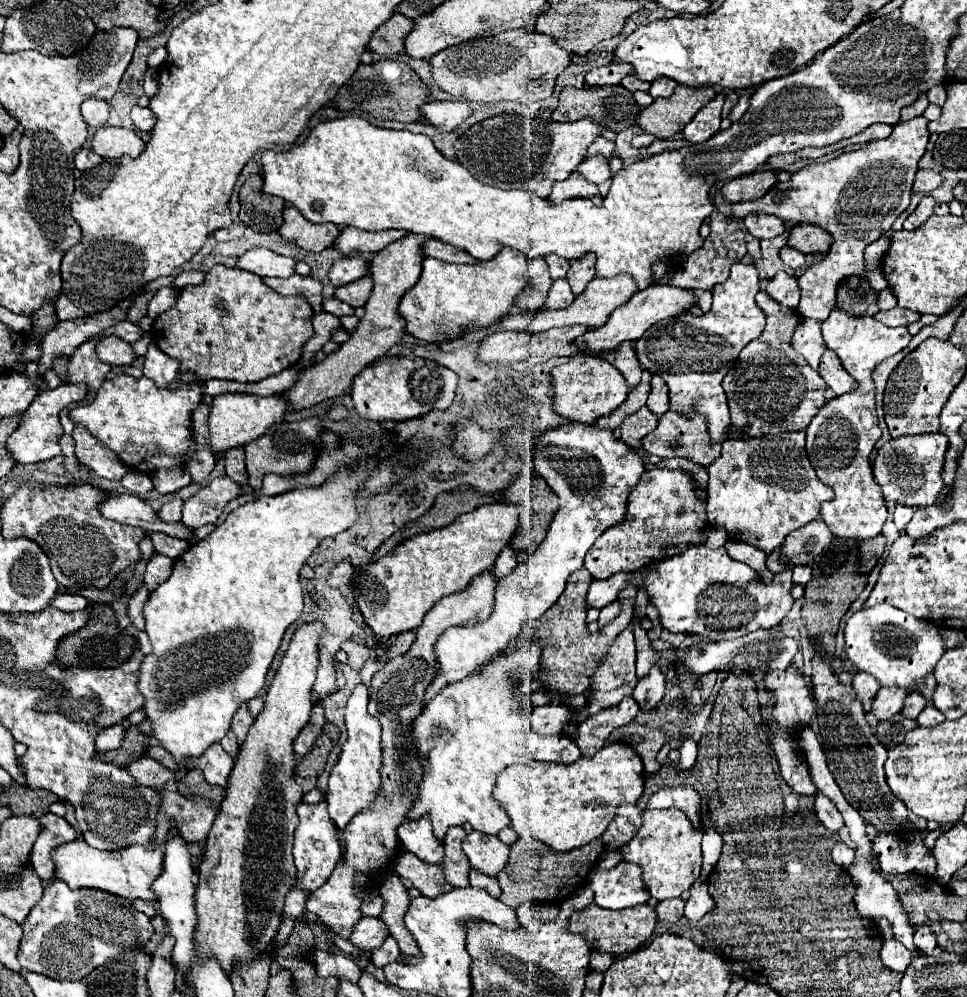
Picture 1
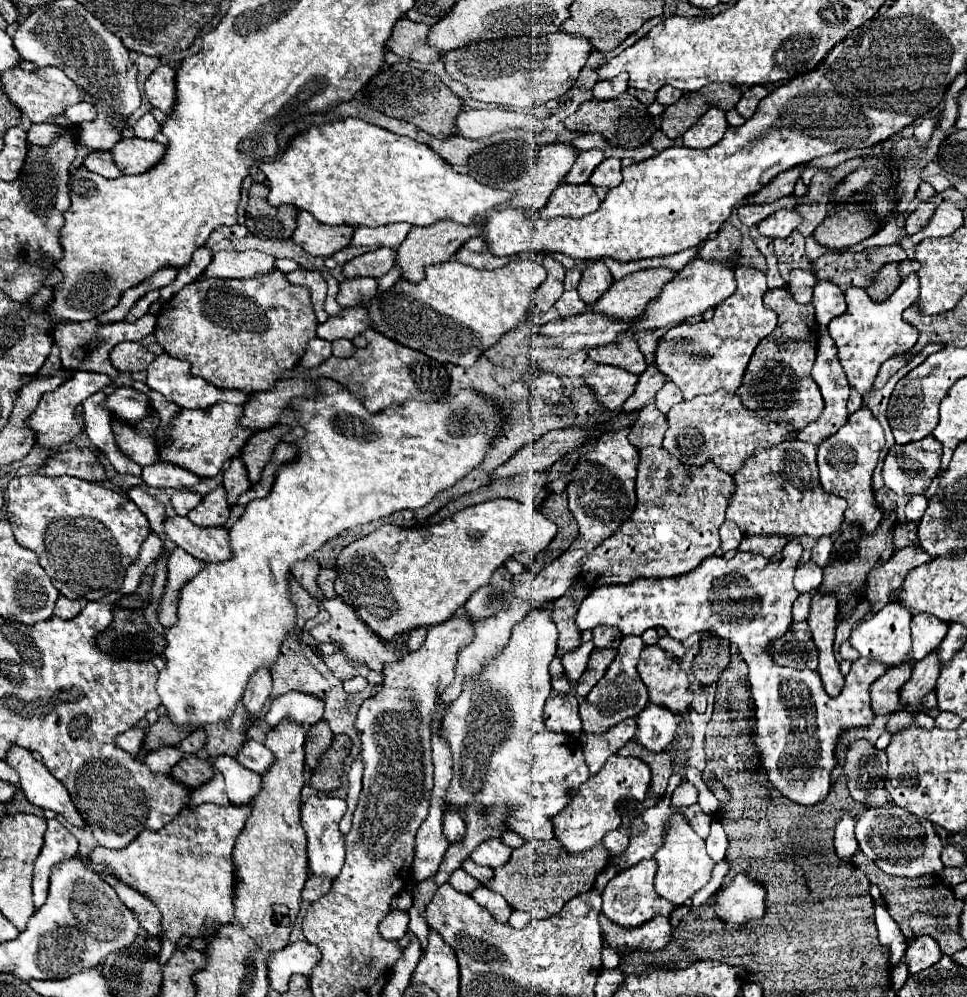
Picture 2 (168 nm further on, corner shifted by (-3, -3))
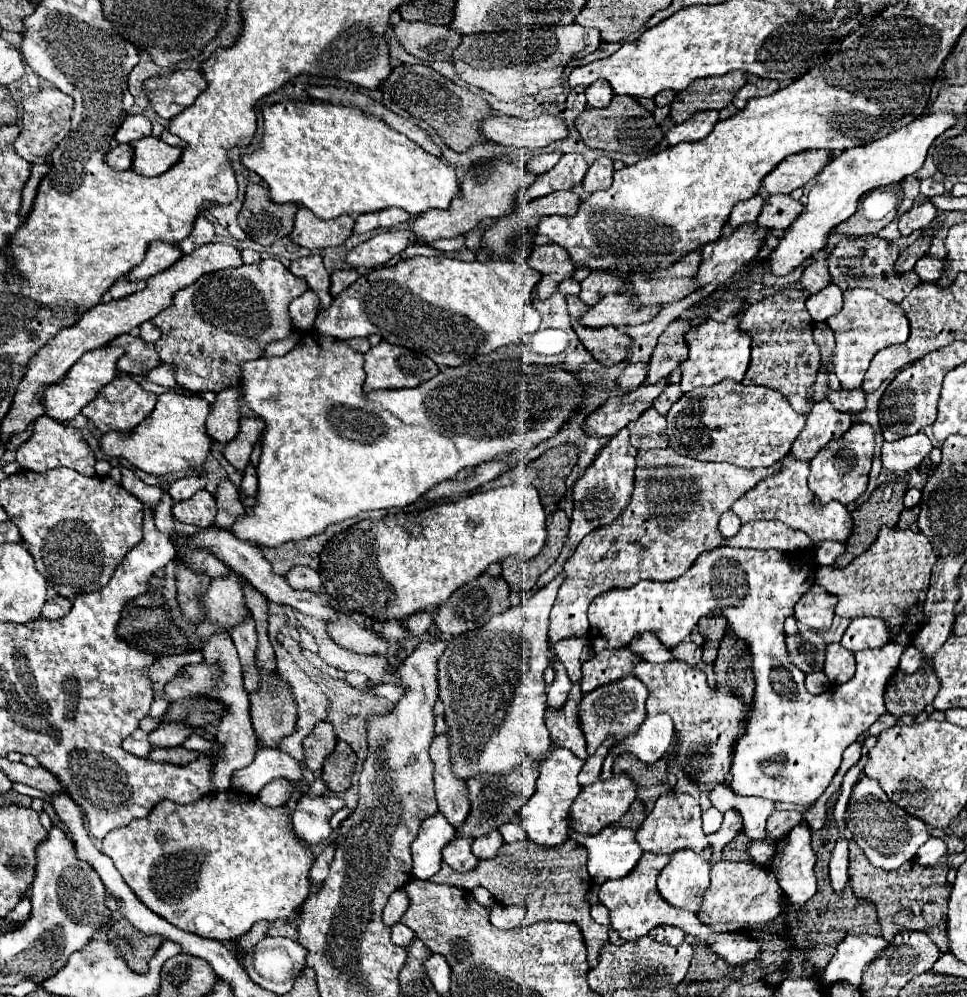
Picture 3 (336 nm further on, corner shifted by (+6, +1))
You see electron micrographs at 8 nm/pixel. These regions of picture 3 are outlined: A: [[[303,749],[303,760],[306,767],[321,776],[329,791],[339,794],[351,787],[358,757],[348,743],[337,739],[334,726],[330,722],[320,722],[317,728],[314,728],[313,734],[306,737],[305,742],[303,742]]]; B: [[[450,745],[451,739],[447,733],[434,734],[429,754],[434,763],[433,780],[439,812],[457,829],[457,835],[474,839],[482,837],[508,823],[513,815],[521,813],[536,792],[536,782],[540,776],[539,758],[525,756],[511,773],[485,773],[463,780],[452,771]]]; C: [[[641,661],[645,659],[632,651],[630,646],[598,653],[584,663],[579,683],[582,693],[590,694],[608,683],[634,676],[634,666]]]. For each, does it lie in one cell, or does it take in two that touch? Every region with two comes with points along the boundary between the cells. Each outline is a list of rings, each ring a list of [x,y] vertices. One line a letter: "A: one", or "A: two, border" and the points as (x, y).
A: two, border (339, 740), (332, 752), (324, 760), (319, 773)
B: two, border (465, 780), (470, 809), (463, 823), (457, 829)
C: one

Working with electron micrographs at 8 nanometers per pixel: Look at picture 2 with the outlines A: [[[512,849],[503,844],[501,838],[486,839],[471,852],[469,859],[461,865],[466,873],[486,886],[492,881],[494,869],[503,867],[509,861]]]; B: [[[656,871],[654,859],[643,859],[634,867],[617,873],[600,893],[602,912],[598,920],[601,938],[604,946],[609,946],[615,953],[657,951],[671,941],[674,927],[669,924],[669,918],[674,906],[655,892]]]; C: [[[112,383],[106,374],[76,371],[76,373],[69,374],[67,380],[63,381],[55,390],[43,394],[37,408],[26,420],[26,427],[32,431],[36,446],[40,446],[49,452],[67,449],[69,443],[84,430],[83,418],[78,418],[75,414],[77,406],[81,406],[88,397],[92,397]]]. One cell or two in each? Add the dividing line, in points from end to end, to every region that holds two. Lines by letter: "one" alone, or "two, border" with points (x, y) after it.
A: two, border (470, 857), (472, 861), (493, 869)
B: two, border (602, 911), (615, 923), (623, 926), (637, 926), (655, 914), (662, 914), (668, 918)
C: one

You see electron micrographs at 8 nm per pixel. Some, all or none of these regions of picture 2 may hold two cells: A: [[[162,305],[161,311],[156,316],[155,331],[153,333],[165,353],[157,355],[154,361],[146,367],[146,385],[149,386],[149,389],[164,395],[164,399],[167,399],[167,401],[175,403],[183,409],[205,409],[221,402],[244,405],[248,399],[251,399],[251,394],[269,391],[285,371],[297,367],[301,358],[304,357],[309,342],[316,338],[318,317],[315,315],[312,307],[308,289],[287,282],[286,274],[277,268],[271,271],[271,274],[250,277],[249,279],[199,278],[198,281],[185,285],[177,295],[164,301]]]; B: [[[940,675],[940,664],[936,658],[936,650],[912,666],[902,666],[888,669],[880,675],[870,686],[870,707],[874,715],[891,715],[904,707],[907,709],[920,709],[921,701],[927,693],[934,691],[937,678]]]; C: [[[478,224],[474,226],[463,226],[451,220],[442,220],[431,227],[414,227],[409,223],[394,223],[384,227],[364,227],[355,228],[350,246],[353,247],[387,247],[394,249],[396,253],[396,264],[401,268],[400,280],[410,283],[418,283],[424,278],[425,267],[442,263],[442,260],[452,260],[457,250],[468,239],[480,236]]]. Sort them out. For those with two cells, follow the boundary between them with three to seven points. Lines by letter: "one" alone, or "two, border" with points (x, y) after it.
A: two, border (165, 353), (186, 360), (195, 376), (221, 388), (237, 388), (250, 394)
B: two, border (912, 666), (909, 677), (898, 690), (898, 698), (902, 707)
C: two, border (412, 226), (404, 238), (394, 249)

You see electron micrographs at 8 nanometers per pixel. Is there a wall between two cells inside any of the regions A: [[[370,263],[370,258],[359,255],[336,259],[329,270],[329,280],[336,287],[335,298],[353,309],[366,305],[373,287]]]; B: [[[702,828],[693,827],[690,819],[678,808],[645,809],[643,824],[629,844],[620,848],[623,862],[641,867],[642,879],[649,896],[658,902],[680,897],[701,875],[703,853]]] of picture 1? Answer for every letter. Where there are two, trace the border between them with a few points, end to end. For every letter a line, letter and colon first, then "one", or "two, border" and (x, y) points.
A: two, border (368, 274), (352, 281), (336, 287)
B: one

